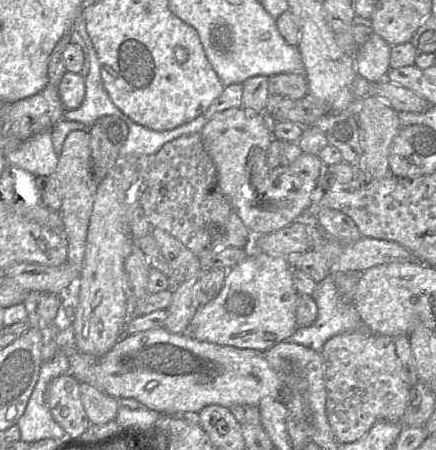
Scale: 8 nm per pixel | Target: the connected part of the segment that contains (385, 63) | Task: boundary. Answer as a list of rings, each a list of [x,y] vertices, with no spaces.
[[[372,33],[356,55],[356,72],[370,83],[383,80],[390,68],[391,46]]]

